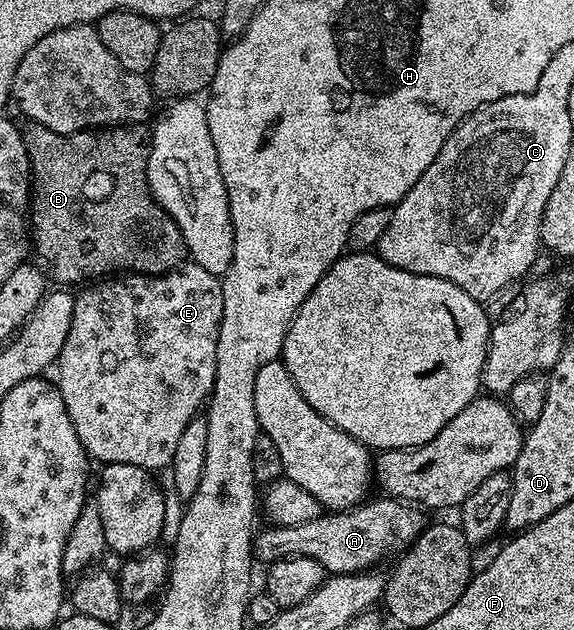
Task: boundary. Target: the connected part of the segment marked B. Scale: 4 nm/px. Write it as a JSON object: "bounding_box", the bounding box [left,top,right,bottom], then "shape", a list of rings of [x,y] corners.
{"bounding_box":[21,121,187,284],"shape":[[[27,121],[21,127],[22,139],[24,140],[24,144],[26,145],[26,151],[28,152],[28,156],[30,157],[30,180],[32,183],[32,189],[30,191],[30,204],[28,207],[28,226],[32,231],[32,246],[34,246],[38,250],[43,250],[46,253],[46,258],[50,261],[50,270],[49,273],[52,275],[54,273],[55,283],[58,284],[70,284],[66,282],[82,282],[85,283],[87,280],[98,280],[103,276],[110,276],[110,266],[115,266],[119,272],[133,272],[136,274],[164,274],[167,270],[173,270],[176,267],[180,266],[183,260],[187,257],[186,253],[186,242],[182,239],[182,233],[180,232],[180,228],[177,224],[174,223],[174,219],[170,217],[169,214],[166,213],[165,210],[162,209],[161,206],[158,205],[154,200],[153,194],[150,192],[150,186],[146,182],[146,161],[148,160],[148,156],[150,155],[150,148],[148,145],[148,130],[145,125],[142,124],[119,124],[117,126],[108,126],[105,128],[91,128],[89,130],[77,130],[76,136],[72,136],[70,134],[61,134],[60,132],[52,132],[52,128],[44,128],[44,124],[40,124],[39,122],[31,122]]]}

